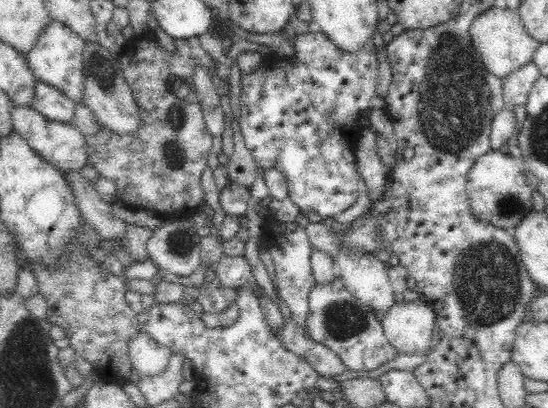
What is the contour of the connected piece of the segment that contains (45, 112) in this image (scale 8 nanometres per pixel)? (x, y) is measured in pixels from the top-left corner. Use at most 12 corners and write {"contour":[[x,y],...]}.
{"contour":[[36,83],[32,108],[47,121],[72,125],[75,106]]}

